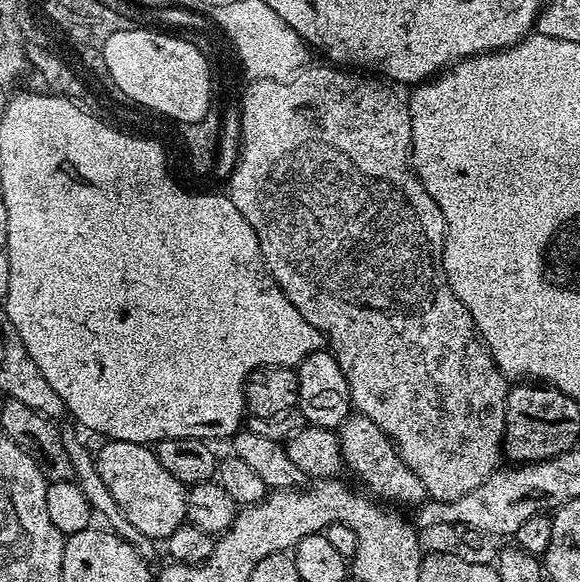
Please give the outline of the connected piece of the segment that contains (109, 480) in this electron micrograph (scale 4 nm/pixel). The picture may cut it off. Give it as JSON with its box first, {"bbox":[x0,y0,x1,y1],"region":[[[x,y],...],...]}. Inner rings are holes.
{"bbox":[95,441,187,539],"region":[[[128,441],[102,442],[103,446],[95,453],[97,475],[101,475],[105,487],[109,487],[117,507],[141,531],[141,535],[152,539],[166,539],[177,531],[187,519],[187,489],[157,459],[154,448]]]}

